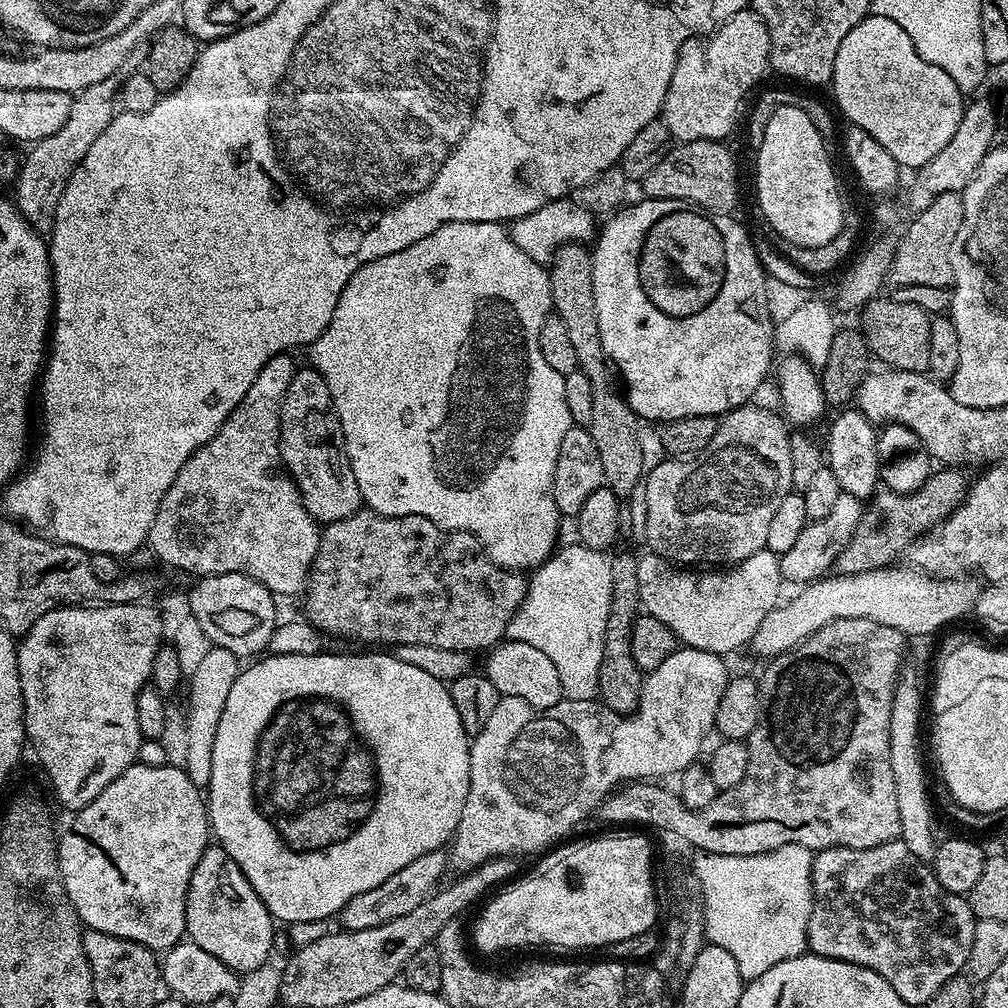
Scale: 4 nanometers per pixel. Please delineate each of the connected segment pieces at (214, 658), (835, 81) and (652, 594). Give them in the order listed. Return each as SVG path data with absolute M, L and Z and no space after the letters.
M213 646L187 681L188 706L186 705L185 726L190 750L187 751L187 761L183 769L190 782L194 782L194 786L201 790L207 789L210 782L210 770L214 763L214 734L218 734L218 722L222 719L226 697L229 696L236 679L240 677L241 671L241 657L236 656L229 648Z
M871 14L842 38L842 46L838 46L838 55L834 58L831 88L841 114L848 119L847 123L866 130L866 134L877 140L904 170L921 168L946 147L946 142L954 138L954 130L958 130L958 122L962 122L966 107L965 93L954 86L954 78L950 78L946 70L930 66L930 62L914 50L914 42L910 42L906 30L902 30L898 22Z
M765 550L750 554L741 564L700 571L677 566L655 554L647 555L636 562L643 611L658 622L666 622L677 641L689 648L729 654L743 644L745 647L762 626L762 618L781 599L780 557L774 552Z

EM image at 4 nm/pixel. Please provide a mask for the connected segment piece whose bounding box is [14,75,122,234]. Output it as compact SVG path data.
M115 75L110 78L102 78L102 82L94 82L90 86L86 86L86 90L75 93L70 106L70 118L66 118L65 124L55 134L50 134L50 138L35 141L31 145L32 153L19 165L18 175L14 181L14 189L16 188L14 203L17 210L28 219L30 226L35 228L37 232L51 233L52 221L56 219L58 202L64 193L64 184L70 178L70 174L74 174L74 170L80 165L82 158L86 158L86 150L90 150L90 146L94 146L94 141L104 133L106 126L110 126L112 117L117 115L118 93L121 83L121 77Z

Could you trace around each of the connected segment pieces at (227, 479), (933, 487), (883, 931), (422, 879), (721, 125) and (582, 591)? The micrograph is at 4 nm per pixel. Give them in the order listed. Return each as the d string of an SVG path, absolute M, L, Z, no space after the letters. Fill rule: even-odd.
M288 354L275 356L262 366L258 378L254 378L254 386L246 390L246 398L242 398L230 418L222 422L218 434L197 450L186 466L178 470L178 478L170 482L170 490L166 490L158 514L154 514L146 541L162 563L193 572L196 578L246 574L262 582L277 598L299 597L305 591L308 569L318 554L322 528L304 508L300 491L280 463L280 411L297 369L292 358Z
M952 466L933 471L930 479L919 490L910 494L877 491L871 497L870 507L865 511L864 517L858 522L858 530L854 530L850 542L846 542L842 554L836 560L835 571L841 576L862 574L866 570L887 568L893 562L899 561L896 559L903 557L915 540L941 524L964 501L970 484L969 481L964 481L960 472L963 471Z
M903 840L869 848L824 848L812 857L812 913L808 952L874 970L910 1006L923 1006L942 982L967 969L974 917L965 897L947 892L925 861L906 850Z
M447 851L422 854L422 858L414 858L410 866L402 866L398 874L386 878L382 886L374 886L374 890L366 890L366 894L350 898L350 902L346 902L346 906L338 914L338 920L344 923L341 925L349 932L370 930L374 926L382 926L382 922L394 922L394 918L402 918L402 914L410 914L410 910L422 906L422 902L426 902L437 891L438 885L445 879L444 871L449 871L449 868L450 856Z
M745 10L731 16L715 32L703 37L693 38L680 47L680 53L670 78L670 90L666 90L662 119L670 130L673 141L718 140L723 141L736 128L736 119L740 116L740 107L748 96L748 91L769 71L770 34L766 22L758 13Z
M573 542L565 546L557 547L555 553L548 557L539 568L531 573L528 580L528 593L524 596L522 606L510 618L506 636L509 640L527 642L529 646L535 646L537 650L542 650L550 662L554 662L554 670L558 670L558 682L562 682L562 690L565 697L570 700L596 700L600 690L600 667L602 666L602 650L606 642L606 618L610 614L610 602L612 601L612 561L607 551L599 548L588 548L585 544Z

